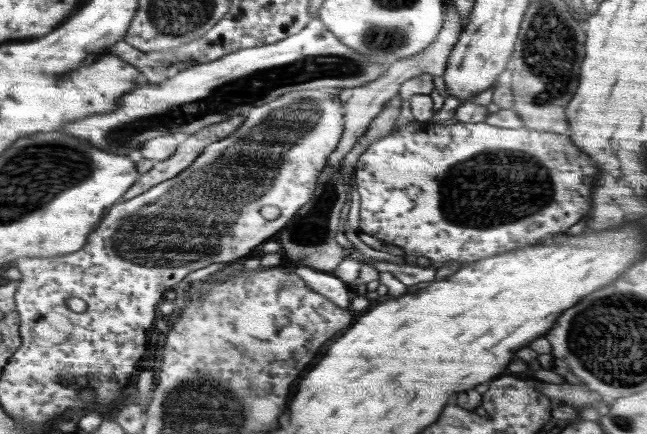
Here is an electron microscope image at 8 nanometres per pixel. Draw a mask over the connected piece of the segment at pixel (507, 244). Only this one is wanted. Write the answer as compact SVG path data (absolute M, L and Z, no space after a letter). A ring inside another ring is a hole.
M415 120L398 132L376 140L374 148L371 145L360 156L353 172L353 184L361 198L360 232L402 248L406 256L426 257L438 270L446 262L456 260L464 266L564 234L588 214L588 192L594 186L594 176L594 162L582 154L568 136L547 131L529 132L525 127L497 128L486 122L442 126Z

